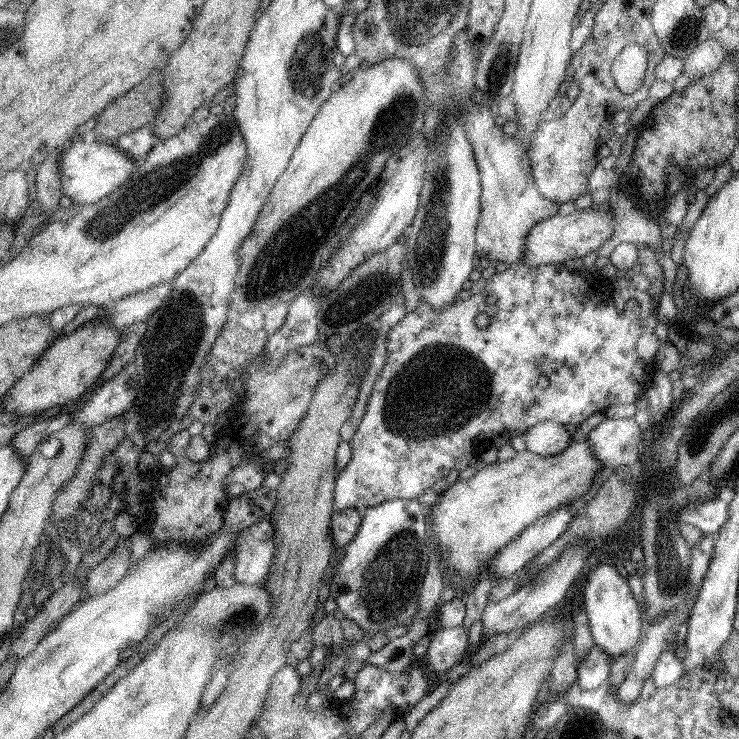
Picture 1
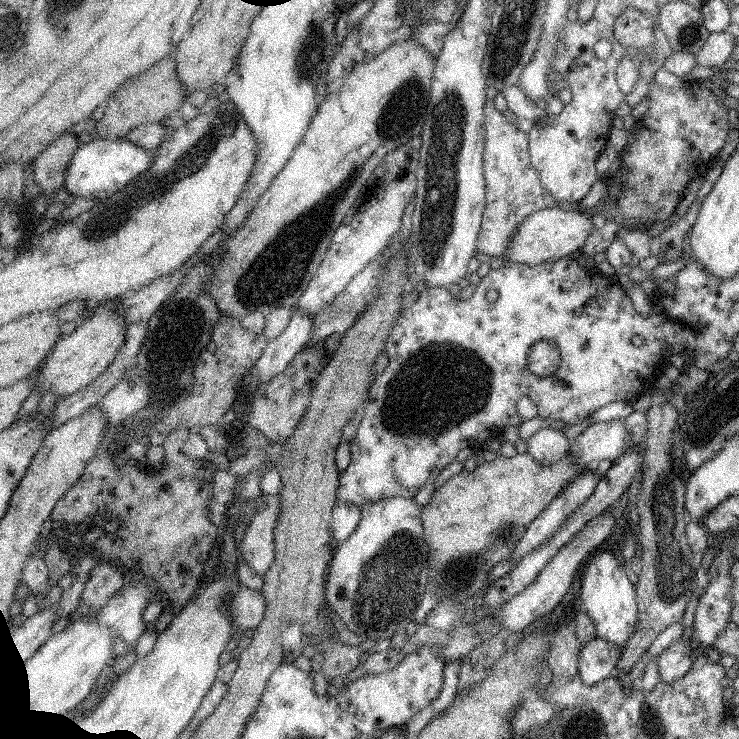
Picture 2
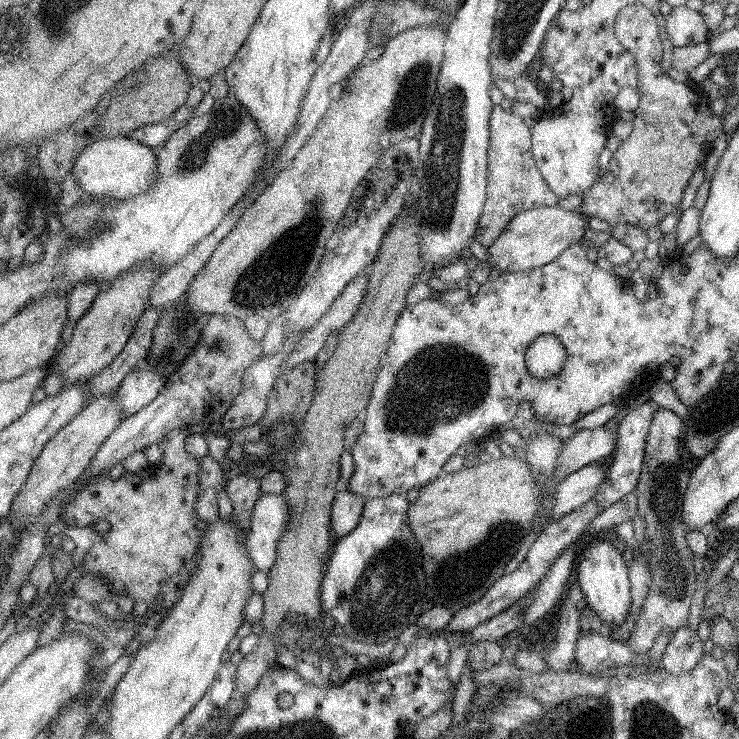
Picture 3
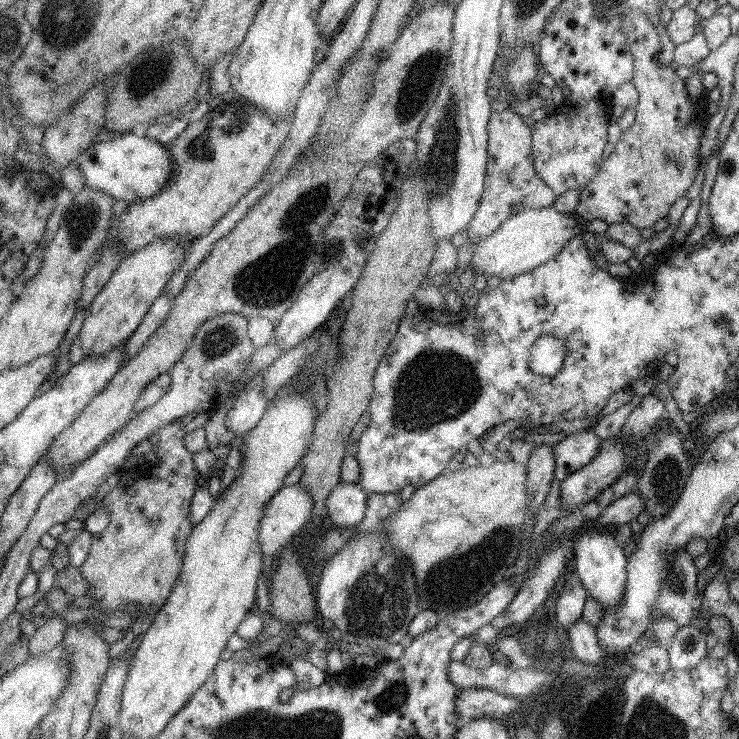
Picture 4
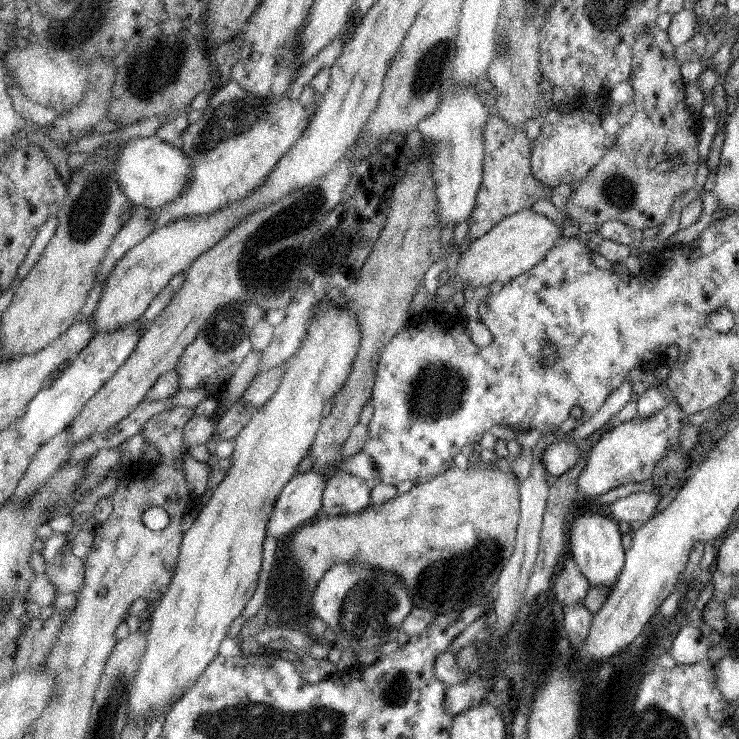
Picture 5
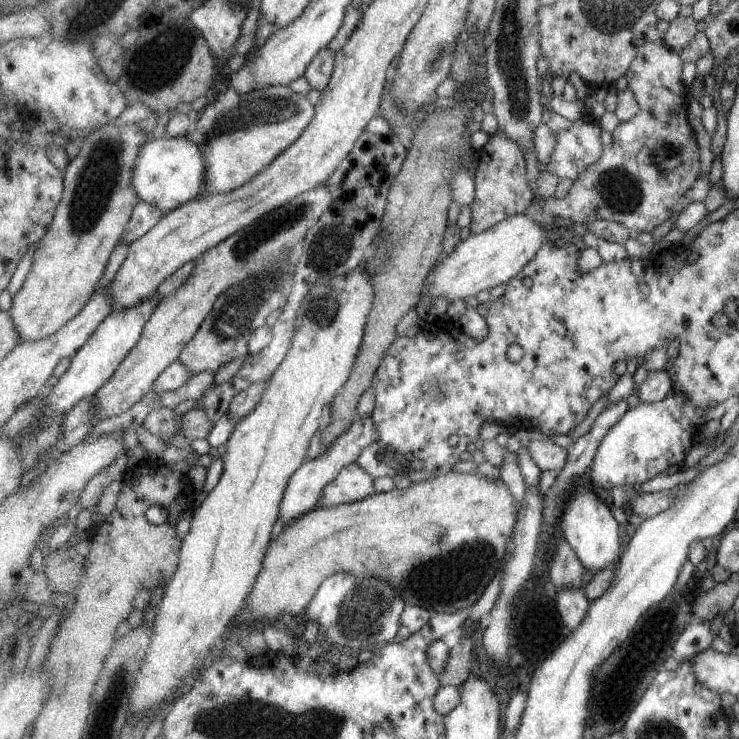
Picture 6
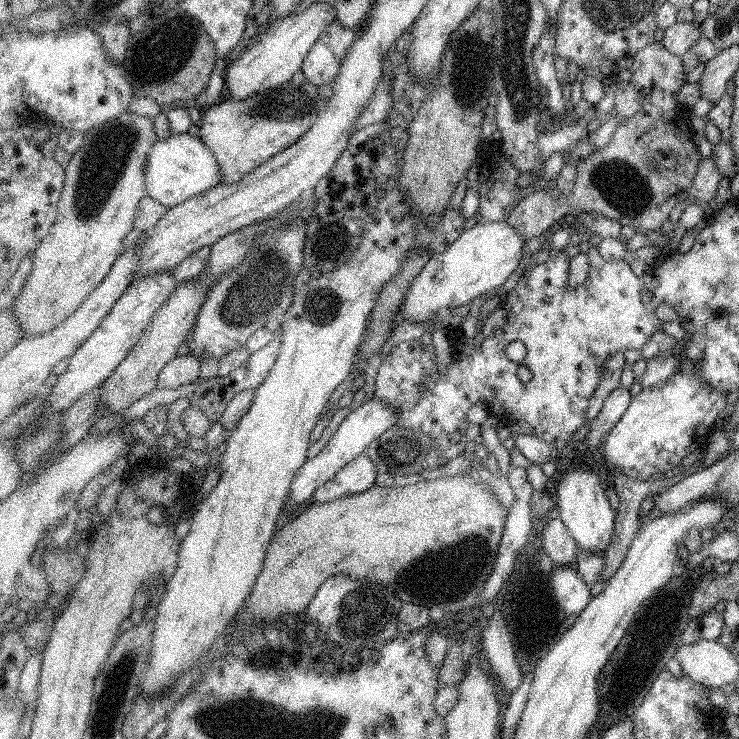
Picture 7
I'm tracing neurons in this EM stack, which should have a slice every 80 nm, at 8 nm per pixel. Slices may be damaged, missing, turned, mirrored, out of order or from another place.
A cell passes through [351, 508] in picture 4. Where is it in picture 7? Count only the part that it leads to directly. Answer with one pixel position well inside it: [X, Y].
[361, 476]

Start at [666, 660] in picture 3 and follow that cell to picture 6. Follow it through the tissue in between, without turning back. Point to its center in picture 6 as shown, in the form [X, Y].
[697, 639]

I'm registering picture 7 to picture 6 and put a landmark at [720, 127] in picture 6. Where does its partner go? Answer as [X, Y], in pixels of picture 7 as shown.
[720, 127]

